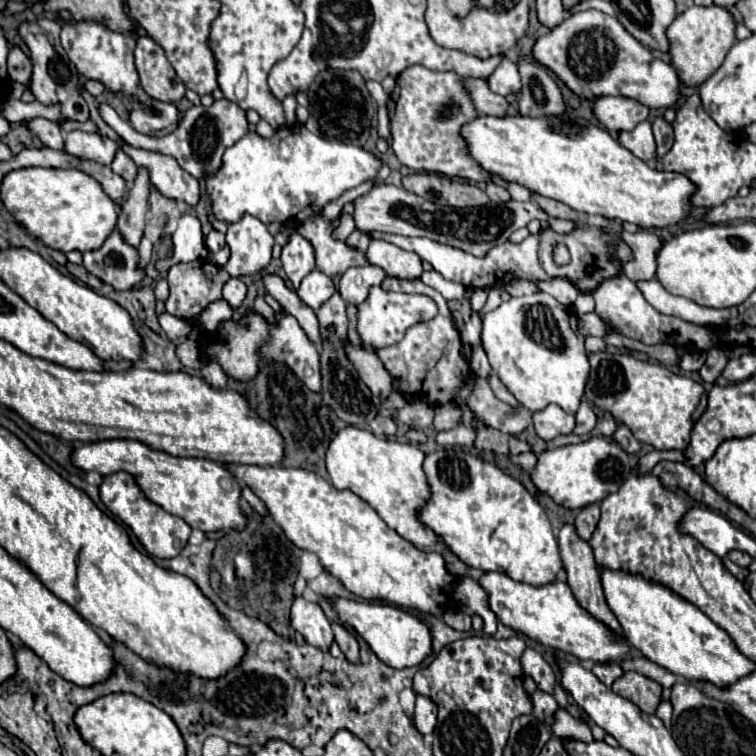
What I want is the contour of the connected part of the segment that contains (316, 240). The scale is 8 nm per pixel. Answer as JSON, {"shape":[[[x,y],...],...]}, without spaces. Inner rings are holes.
{"shape":[[[314,215],[300,225],[300,235],[308,239],[314,247],[318,271],[322,271],[328,277],[334,277],[334,275],[342,275],[350,267],[366,265],[364,253],[346,247],[344,241],[332,239],[330,233],[332,233],[330,221],[326,221],[322,215]]]}

